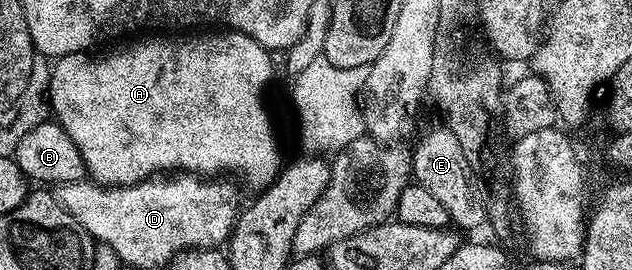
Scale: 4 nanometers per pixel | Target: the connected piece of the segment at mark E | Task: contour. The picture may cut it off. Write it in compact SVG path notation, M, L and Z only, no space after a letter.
M444 124L439 126L437 130L421 136L416 152L414 150L411 157L412 173L418 185L426 188L426 192L431 192L446 207L453 227L461 231L476 230L480 225L483 227L488 220L489 199L486 197L486 190L480 187L480 182L476 179L476 170L462 152L454 132L448 130Z

